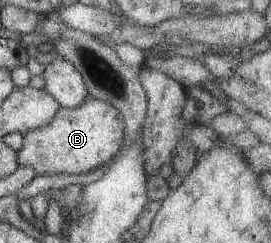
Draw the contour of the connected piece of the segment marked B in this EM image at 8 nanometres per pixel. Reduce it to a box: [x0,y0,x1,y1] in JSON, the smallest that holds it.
[17,95,124,176]

